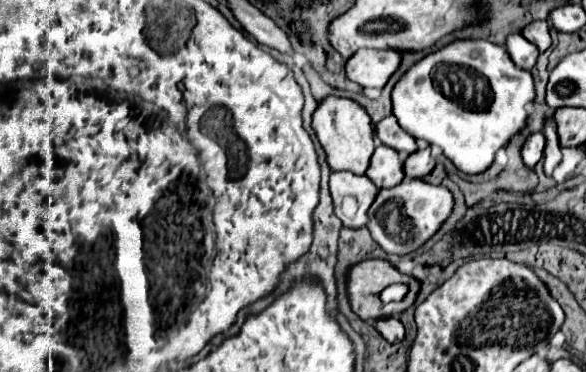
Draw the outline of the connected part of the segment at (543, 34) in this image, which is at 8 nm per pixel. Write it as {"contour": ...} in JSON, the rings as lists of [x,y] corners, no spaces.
{"contour":[[[535,21],[535,23],[527,25],[527,29],[523,29],[521,35],[523,35],[527,41],[535,43],[541,53],[547,51],[549,45],[551,45],[551,35],[549,35],[549,25],[547,25],[547,21]]]}

